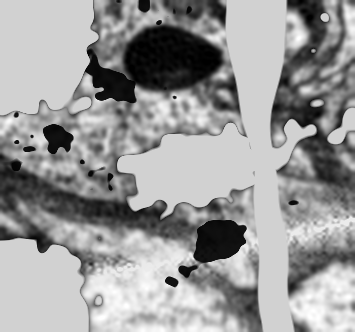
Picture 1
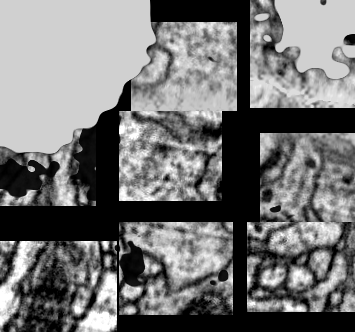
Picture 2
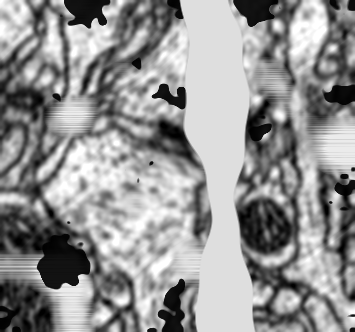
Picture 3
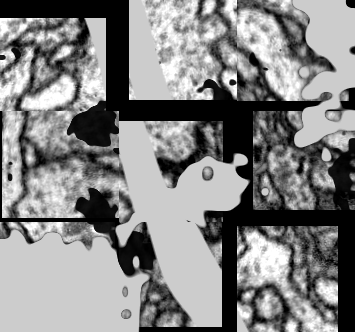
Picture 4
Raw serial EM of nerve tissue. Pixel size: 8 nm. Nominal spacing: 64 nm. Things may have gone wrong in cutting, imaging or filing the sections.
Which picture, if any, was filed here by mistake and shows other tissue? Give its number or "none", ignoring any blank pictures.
1

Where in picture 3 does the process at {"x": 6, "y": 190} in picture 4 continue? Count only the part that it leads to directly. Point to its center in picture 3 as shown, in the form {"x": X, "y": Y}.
{"x": 99, "y": 35}

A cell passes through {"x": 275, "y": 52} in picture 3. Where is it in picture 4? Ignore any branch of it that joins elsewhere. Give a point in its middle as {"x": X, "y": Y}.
{"x": 231, "y": 54}

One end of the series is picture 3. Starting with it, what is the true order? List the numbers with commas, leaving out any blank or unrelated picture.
3, 4, 2

